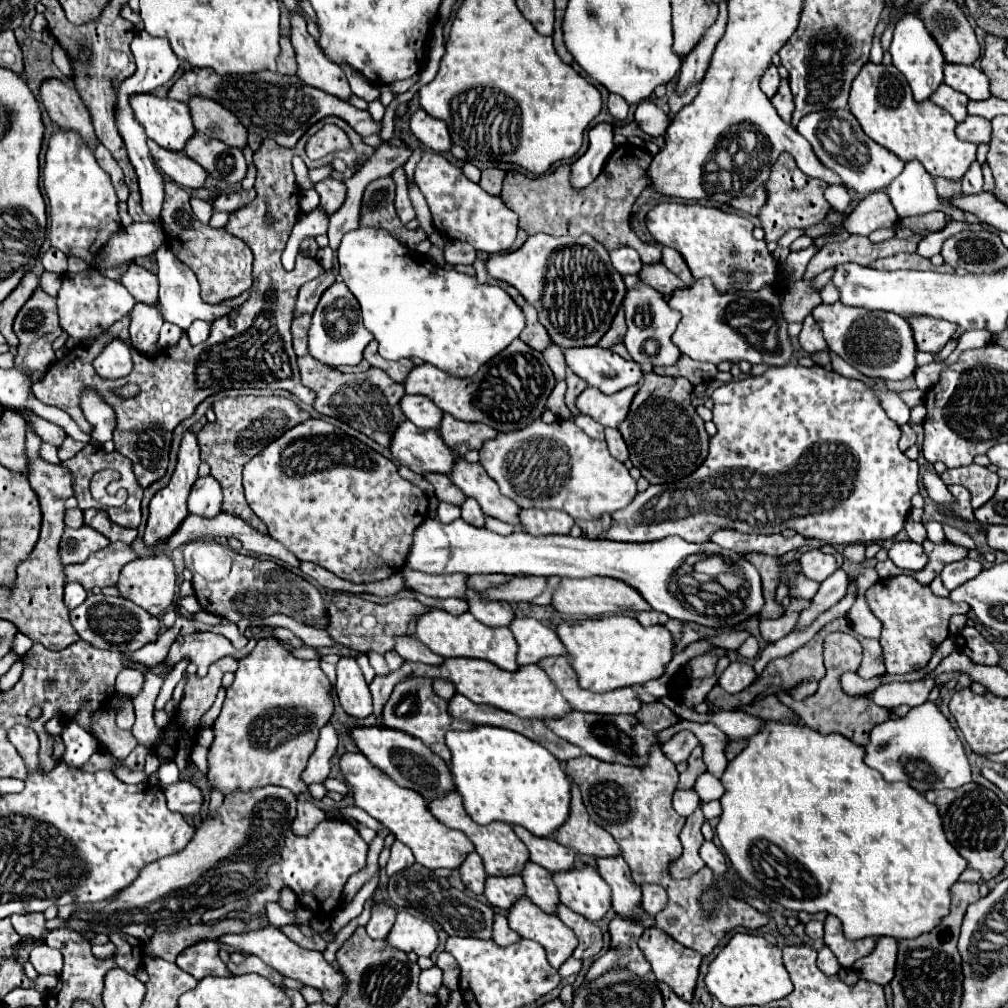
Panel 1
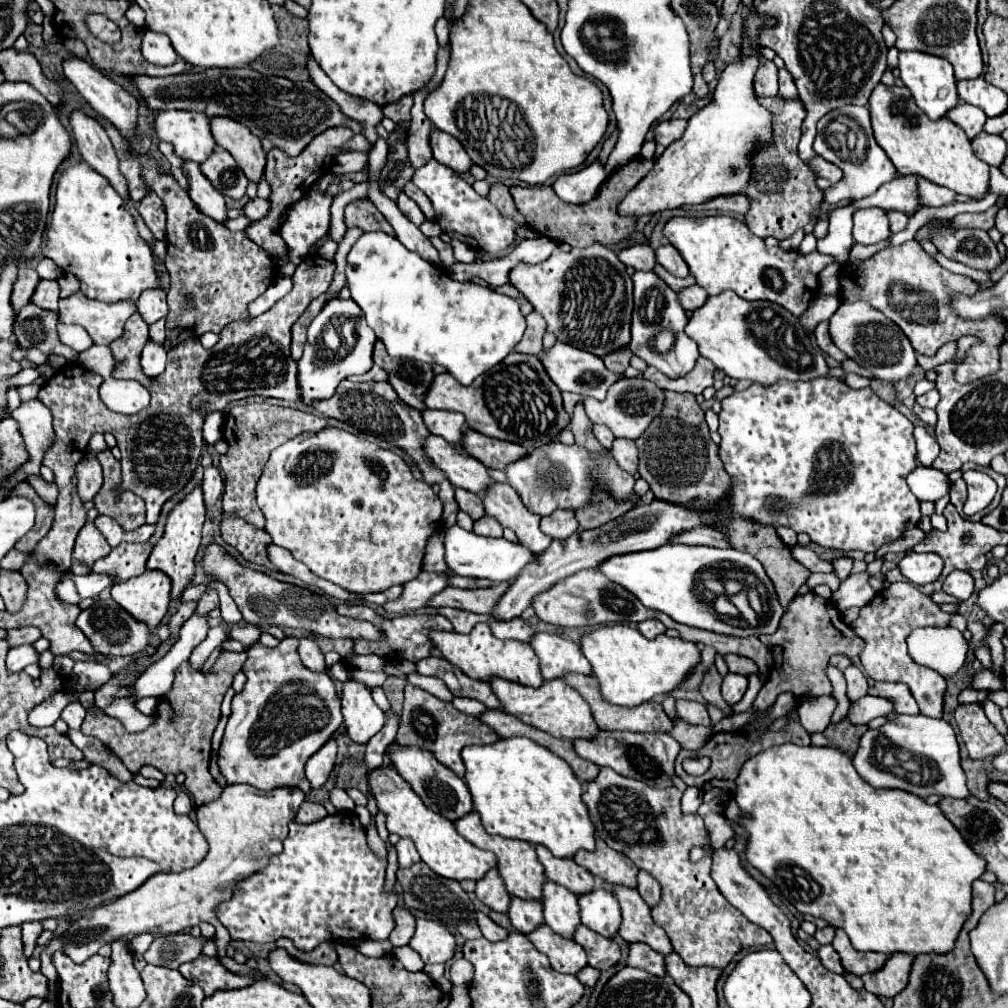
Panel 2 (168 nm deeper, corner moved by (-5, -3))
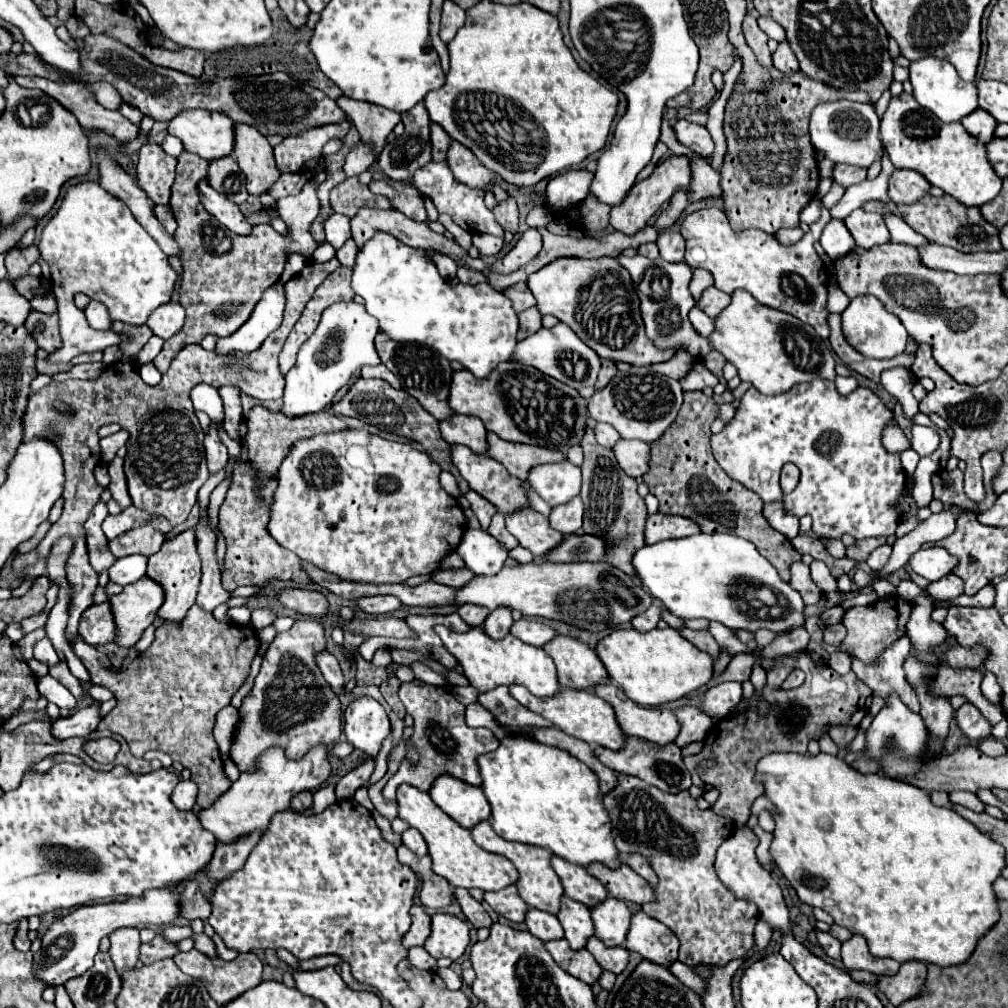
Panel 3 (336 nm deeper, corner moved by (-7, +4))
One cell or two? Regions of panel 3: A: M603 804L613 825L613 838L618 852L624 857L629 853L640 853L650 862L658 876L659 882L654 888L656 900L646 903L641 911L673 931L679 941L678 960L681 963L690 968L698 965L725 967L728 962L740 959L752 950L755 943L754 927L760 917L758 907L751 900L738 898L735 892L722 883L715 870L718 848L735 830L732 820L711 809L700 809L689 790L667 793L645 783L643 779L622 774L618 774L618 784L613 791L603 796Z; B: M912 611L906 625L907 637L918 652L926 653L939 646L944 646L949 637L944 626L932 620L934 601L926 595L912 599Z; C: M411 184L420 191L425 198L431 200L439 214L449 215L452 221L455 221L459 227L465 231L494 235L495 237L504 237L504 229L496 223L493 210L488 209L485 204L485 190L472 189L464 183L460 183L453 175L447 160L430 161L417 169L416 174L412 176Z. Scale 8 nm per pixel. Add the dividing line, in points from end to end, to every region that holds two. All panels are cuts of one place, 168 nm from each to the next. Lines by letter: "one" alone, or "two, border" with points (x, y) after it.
A: one
B: one
C: one

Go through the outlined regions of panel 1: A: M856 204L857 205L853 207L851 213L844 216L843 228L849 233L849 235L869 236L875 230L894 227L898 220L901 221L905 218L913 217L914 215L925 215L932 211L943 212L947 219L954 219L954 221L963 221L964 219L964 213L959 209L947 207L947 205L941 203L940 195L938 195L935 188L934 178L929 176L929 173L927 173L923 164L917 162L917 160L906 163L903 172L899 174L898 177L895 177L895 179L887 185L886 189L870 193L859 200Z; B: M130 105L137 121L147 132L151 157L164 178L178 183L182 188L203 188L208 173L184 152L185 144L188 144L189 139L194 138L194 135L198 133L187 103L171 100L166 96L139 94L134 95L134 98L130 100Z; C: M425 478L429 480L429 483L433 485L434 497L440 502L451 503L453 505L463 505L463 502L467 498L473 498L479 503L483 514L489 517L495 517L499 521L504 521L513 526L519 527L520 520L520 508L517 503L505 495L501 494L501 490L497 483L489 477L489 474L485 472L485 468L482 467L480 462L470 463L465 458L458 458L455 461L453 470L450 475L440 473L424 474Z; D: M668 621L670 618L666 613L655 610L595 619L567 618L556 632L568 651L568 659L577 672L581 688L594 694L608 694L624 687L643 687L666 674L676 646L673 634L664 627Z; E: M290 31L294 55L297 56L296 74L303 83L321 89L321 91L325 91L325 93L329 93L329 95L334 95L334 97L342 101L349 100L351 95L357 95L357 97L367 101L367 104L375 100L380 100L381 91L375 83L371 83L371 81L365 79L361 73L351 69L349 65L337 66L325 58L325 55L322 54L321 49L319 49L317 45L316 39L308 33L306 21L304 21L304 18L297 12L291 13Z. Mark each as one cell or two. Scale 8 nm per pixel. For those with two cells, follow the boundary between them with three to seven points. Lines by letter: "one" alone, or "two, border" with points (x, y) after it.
A: two, border (884, 190), (892, 205), (898, 219)
B: two, border (148, 139), (151, 138), (168, 150), (183, 152)
C: two, border (447, 476), (458, 486), (468, 497)
D: two, border (635, 615), (636, 620), (645, 627), (653, 624), (663, 625)
E: two, border (342, 66), (342, 71), (353, 94)

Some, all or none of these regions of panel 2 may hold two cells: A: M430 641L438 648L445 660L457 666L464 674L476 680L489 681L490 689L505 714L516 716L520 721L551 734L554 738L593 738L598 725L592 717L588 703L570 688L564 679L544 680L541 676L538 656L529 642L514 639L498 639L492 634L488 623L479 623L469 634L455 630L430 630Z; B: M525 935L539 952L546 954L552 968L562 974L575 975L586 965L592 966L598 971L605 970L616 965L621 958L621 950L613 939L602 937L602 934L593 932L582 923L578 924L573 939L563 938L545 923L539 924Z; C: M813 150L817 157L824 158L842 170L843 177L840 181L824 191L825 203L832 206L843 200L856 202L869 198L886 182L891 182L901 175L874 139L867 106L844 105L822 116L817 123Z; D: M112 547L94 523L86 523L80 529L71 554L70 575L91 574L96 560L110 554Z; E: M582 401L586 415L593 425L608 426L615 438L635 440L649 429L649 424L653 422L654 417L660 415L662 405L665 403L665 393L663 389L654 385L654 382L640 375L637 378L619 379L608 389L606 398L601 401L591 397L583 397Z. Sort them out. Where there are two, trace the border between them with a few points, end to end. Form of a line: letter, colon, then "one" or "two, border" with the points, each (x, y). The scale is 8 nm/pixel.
A: two, border (543, 679), (537, 686), (524, 685), (498, 676), (492, 676), (489, 680)
B: two, border (573, 938), (585, 951), (588, 964)
C: one
D: one
E: one

